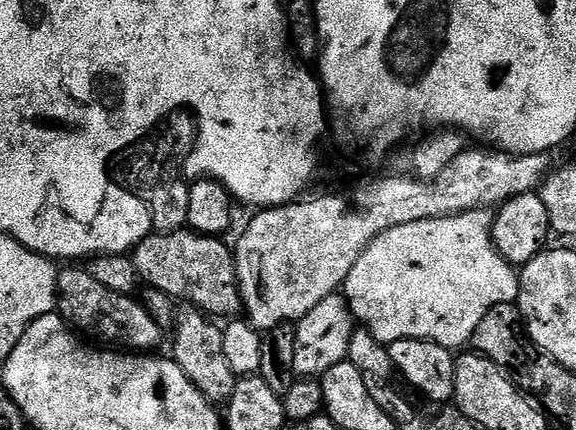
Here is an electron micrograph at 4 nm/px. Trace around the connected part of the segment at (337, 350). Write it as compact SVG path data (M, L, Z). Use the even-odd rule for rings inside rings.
M341 293L329 294L297 322L292 330L292 345L288 350L290 369L298 378L321 379L328 368L347 361L350 357L350 340L356 329L356 319Z

